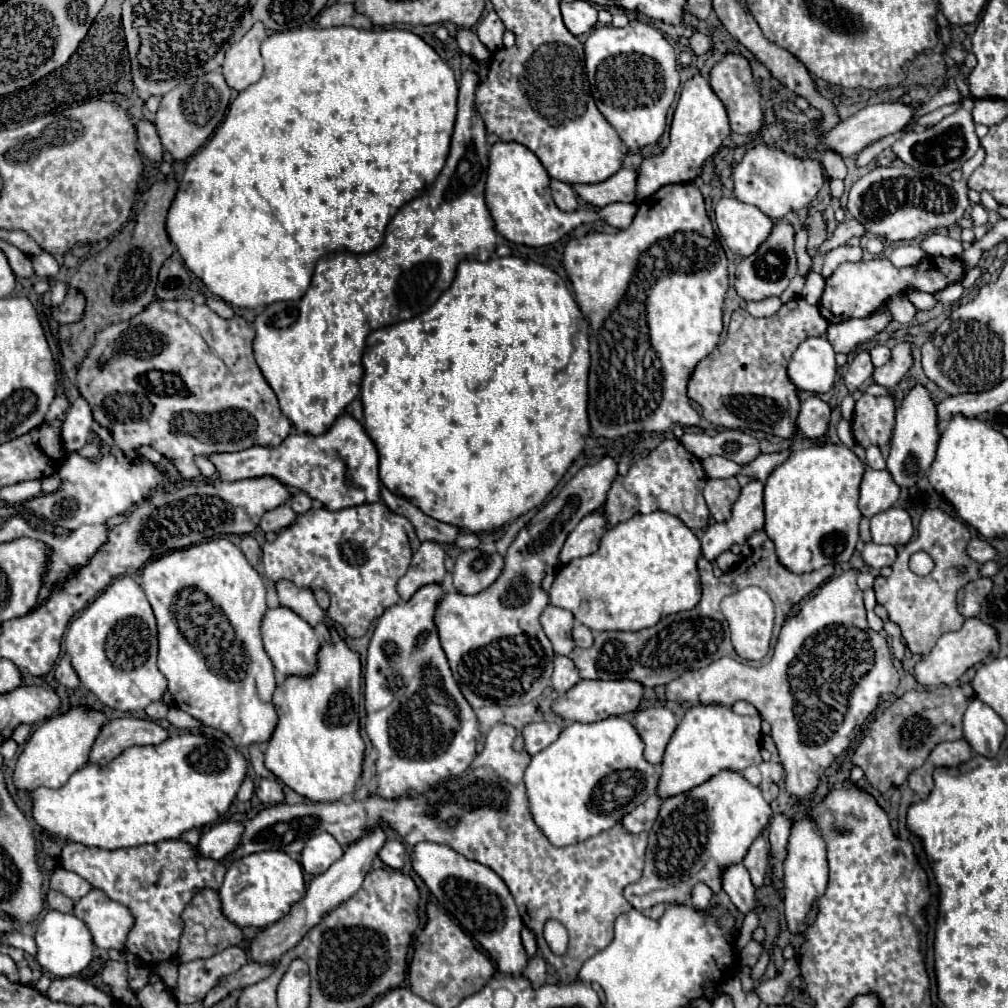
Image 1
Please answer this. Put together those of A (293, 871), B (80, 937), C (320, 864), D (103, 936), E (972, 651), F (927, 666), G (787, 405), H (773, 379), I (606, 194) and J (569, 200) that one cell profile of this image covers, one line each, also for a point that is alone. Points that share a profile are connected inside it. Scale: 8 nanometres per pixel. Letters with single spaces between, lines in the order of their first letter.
A
B
C
D
E F
G H
I
J

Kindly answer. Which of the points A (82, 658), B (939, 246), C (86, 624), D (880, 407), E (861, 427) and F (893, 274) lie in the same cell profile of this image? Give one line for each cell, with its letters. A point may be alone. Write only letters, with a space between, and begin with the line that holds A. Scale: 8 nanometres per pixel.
A C
B
D E
F

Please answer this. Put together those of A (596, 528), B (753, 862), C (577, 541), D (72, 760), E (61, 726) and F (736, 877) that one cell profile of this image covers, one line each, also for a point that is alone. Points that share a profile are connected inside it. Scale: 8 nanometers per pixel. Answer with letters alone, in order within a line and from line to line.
A C
B
D E
F

